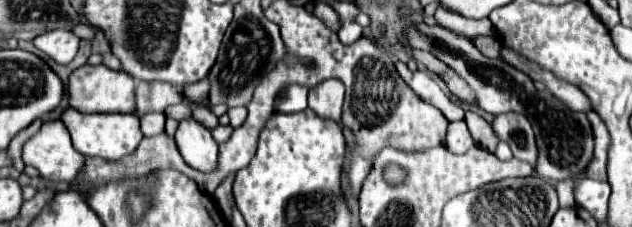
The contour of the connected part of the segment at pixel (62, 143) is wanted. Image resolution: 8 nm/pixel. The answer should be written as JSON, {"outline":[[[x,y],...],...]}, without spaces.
{"outline":[[[60,120],[44,122],[38,134],[24,144],[24,162],[34,166],[42,178],[66,184],[72,184],[86,164]]]}

